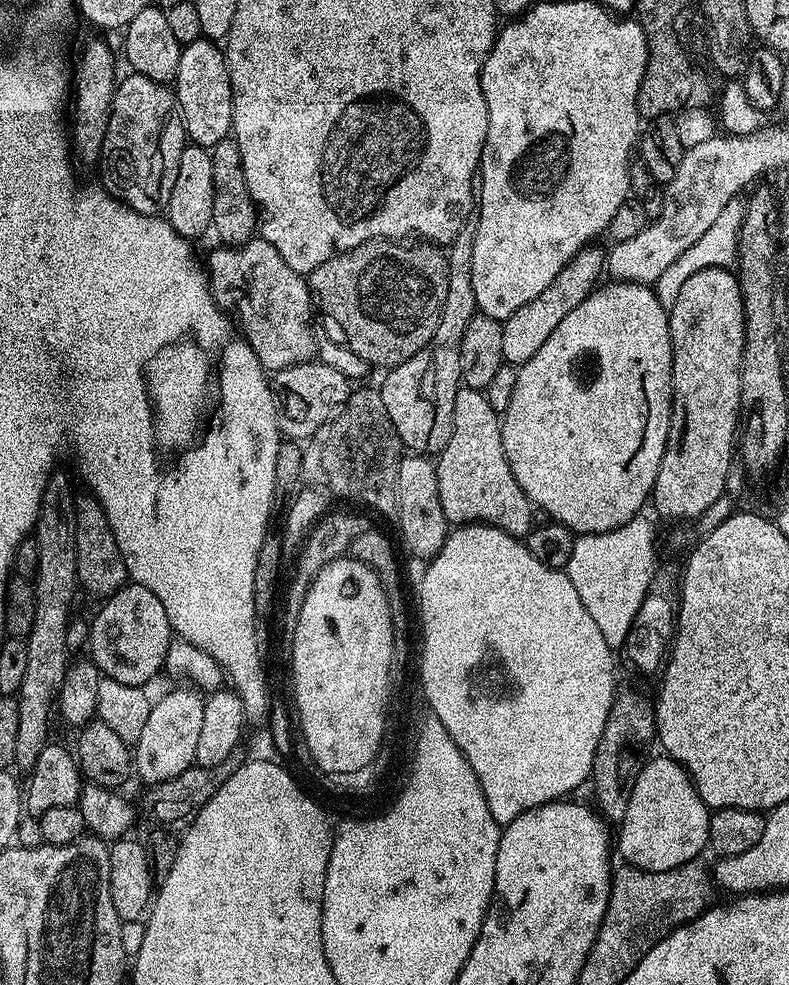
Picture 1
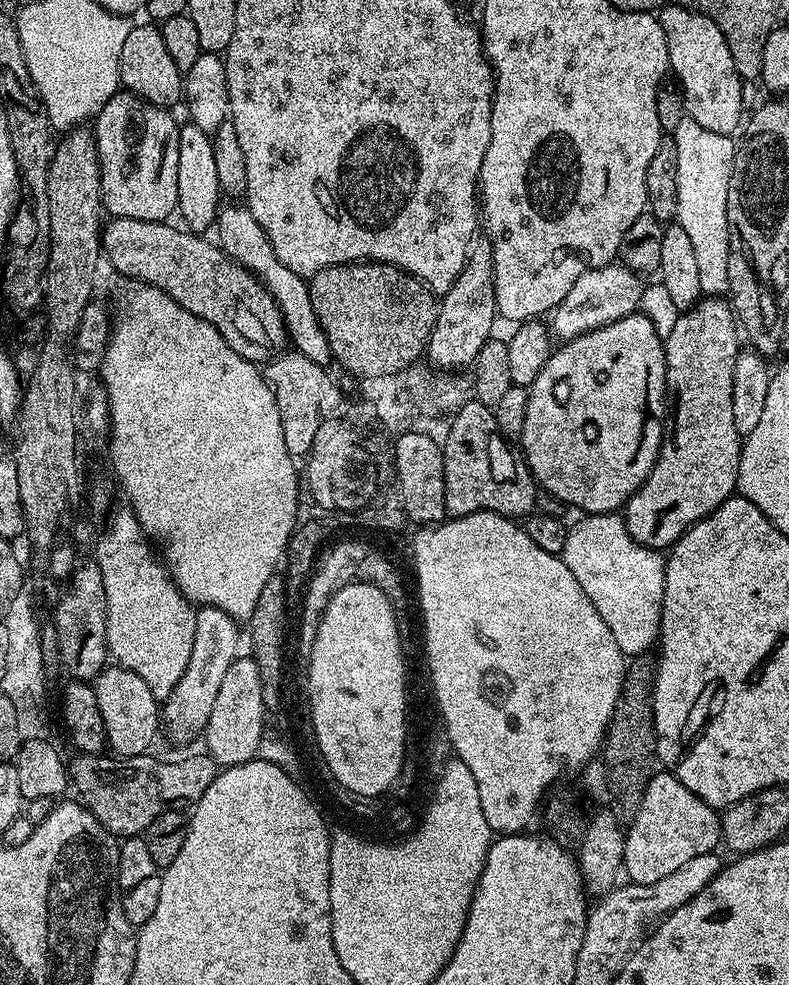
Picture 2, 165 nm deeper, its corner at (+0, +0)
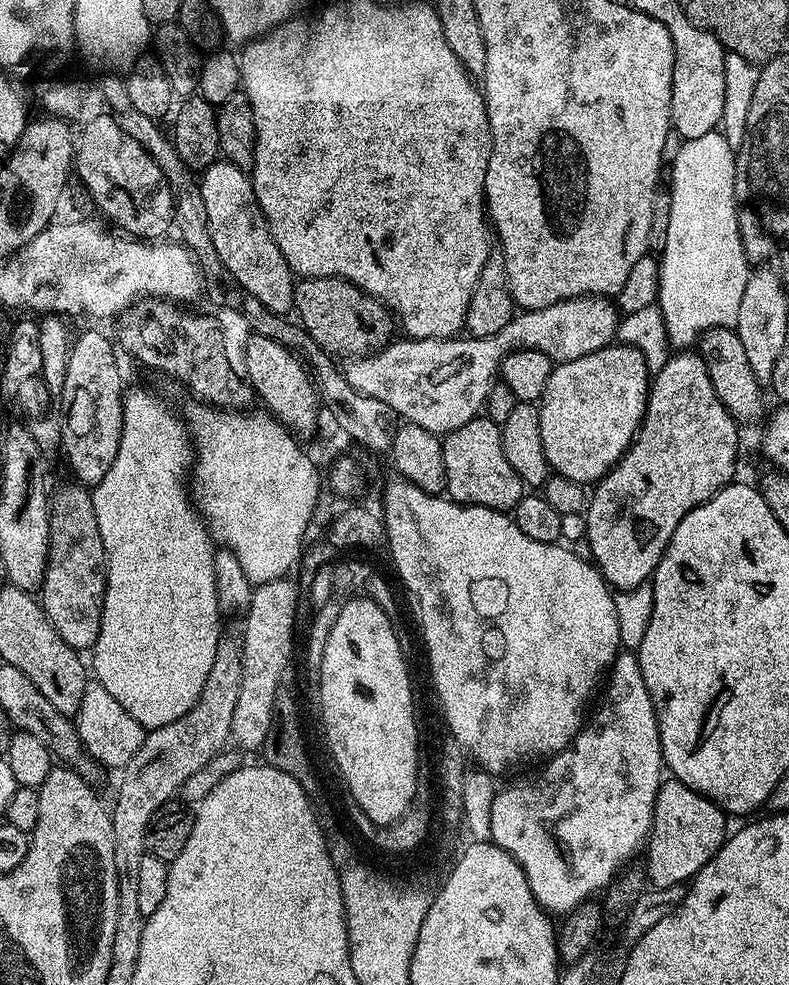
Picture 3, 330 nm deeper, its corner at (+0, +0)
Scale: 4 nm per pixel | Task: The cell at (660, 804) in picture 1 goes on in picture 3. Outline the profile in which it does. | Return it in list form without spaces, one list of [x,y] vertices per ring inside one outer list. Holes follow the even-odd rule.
[[[665,779],[656,795],[652,829],[646,841],[648,857],[643,867],[647,883],[656,890],[675,884],[687,885],[724,844],[724,820],[726,814],[714,801],[706,799],[701,792],[690,790],[690,786],[678,779]]]

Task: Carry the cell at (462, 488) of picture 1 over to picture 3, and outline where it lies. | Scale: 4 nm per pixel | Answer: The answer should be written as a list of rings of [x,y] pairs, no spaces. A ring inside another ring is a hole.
[[[484,414],[476,416],[466,426],[458,426],[443,437],[444,465],[446,466],[446,492],[457,504],[478,508],[492,508],[507,513],[526,495],[526,485],[518,478],[514,466],[506,462],[506,450],[502,450],[500,425]]]

